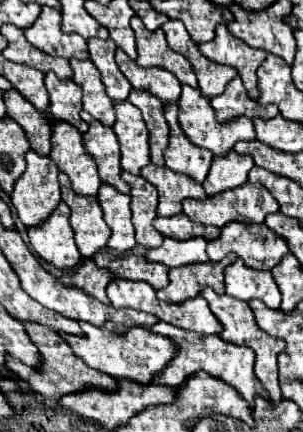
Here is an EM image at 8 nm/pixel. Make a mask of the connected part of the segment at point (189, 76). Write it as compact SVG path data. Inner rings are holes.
M139 16L131 18L131 28L137 38L137 60L135 62L139 66L165 68L173 72L181 84L197 88L197 78L195 78L195 72L191 70L191 64L187 62L187 58L183 58L183 54L169 48L165 32L161 28L153 32L147 30Z

